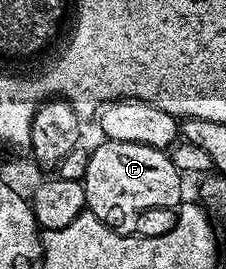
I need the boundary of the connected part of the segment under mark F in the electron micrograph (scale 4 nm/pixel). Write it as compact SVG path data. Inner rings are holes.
M103 139L102 145L88 155L86 173L81 182L88 211L118 230L122 220L130 220L134 212L154 212L157 208L177 209L183 203L183 173L172 166L169 155L161 148L140 146L136 142Z

